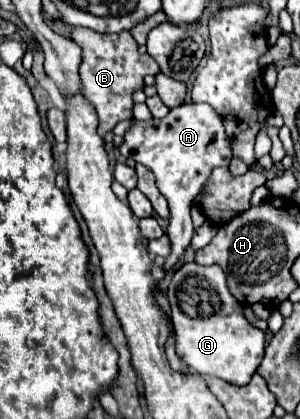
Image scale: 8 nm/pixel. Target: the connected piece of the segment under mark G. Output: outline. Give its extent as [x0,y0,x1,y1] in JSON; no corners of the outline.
[167,262,265,386]

